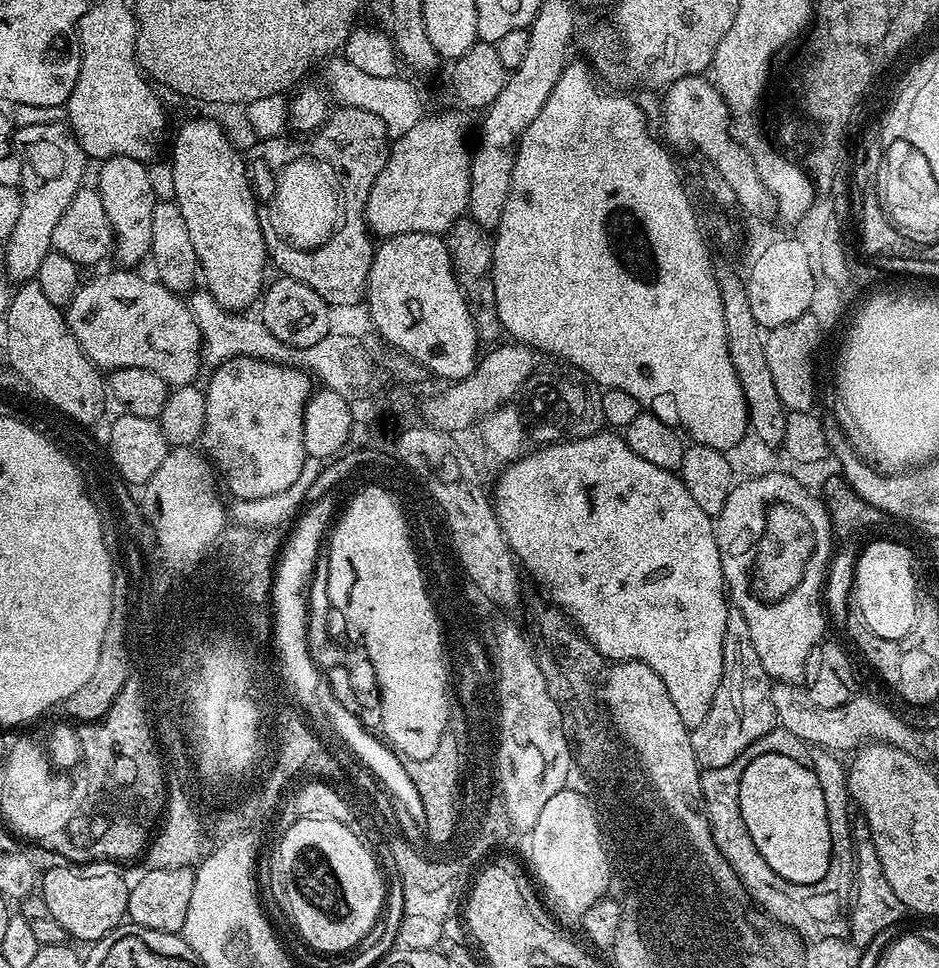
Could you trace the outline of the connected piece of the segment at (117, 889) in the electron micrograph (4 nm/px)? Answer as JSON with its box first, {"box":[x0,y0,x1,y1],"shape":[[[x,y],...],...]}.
{"box":[38,862,130,941],"shape":[[[72,862],[43,873],[38,884],[39,895],[44,897],[46,906],[50,906],[50,914],[54,914],[73,941],[101,940],[125,923],[130,884],[112,868],[115,867],[104,862]]]}

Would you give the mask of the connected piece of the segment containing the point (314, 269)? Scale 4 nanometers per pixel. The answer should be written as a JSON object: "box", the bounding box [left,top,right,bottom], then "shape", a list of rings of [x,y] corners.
{"box":[260,106,390,309],"shape":[[[340,106],[323,125],[302,140],[300,145],[296,144],[292,151],[285,153],[282,165],[275,169],[276,192],[266,202],[265,208],[268,209],[263,209],[260,218],[268,259],[281,268],[279,271],[283,275],[306,282],[306,286],[310,286],[310,290],[314,290],[314,294],[321,296],[333,309],[352,308],[368,294],[374,243],[364,222],[364,207],[370,186],[374,186],[374,178],[378,178],[378,174],[382,174],[382,166],[386,166],[390,137],[378,114]]]}

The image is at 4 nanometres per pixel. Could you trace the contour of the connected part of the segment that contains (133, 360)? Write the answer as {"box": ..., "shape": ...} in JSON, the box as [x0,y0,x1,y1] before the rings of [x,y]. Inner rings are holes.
{"box":[66,270,202,386],"shape":[[[136,270],[104,272],[93,280],[85,279],[68,303],[66,319],[68,329],[78,338],[78,346],[88,355],[93,364],[101,370],[138,366],[158,374],[170,386],[193,383],[202,369],[202,349],[198,322],[194,322],[187,303],[177,293],[155,278],[143,280]]]}

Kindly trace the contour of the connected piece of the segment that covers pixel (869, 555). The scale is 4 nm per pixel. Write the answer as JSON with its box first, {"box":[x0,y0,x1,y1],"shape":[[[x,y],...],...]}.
{"box":[854,542,916,641],"shape":[[[868,542],[859,549],[859,556],[856,560],[854,604],[855,607],[856,604],[860,607],[859,619],[863,620],[870,630],[874,630],[874,634],[882,634],[882,638],[891,640],[903,641],[905,639],[915,625],[916,582],[912,576],[908,576],[908,552],[904,552],[904,548],[896,548],[896,544]]]}

